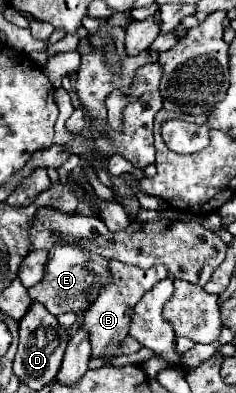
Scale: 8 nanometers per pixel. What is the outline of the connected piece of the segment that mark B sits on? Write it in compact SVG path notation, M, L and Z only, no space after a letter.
M109 261L109 271L111 271L111 279L101 287L99 299L95 299L95 303L85 311L83 317L83 327L87 327L93 345L93 357L103 357L103 359L113 357L119 347L119 341L127 337L129 323L131 323L129 315L135 303L143 297L145 291L151 291L151 287L155 287L161 279L167 277L165 267L153 267L143 271L141 267L127 267L125 263L119 261Z

